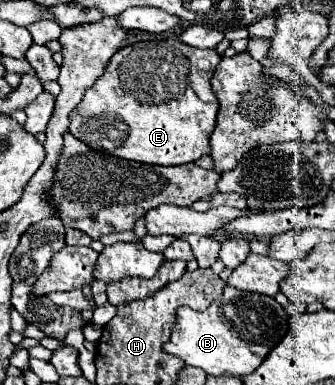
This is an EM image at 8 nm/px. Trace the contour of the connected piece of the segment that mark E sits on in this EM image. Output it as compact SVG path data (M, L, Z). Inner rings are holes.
M160 39L155 41L141 41L141 43L133 43L133 45L127 45L123 49L119 49L105 73L87 89L87 93L83 95L81 103L71 111L69 119L71 119L71 135L75 135L79 141L83 141L85 145L89 145L91 149L95 151L105 151L109 155L115 155L115 157L121 157L121 159L131 159L131 161L139 161L139 163L151 163L151 165L185 165L185 163L193 163L197 161L199 157L211 153L211 145L209 145L209 135L211 131L215 129L215 115L217 115L217 109L219 109L219 103L217 103L217 97L215 93L211 91L211 77L213 77L213 71L217 67L217 61L221 59L221 55L215 51L215 49L195 49L195 47L189 47L189 45L183 45L179 39Z

